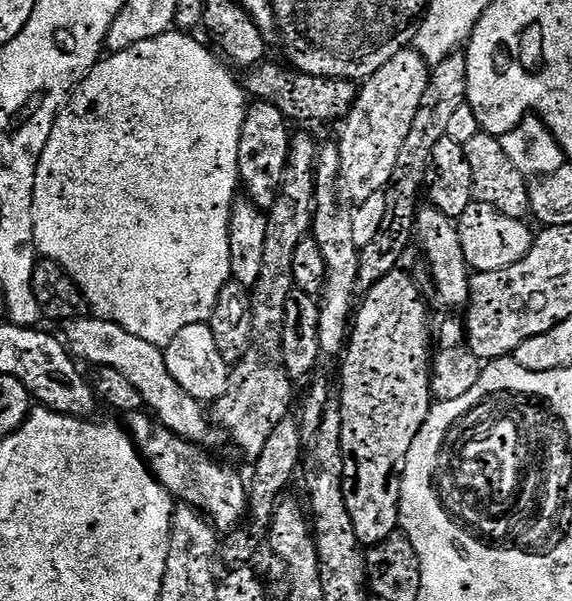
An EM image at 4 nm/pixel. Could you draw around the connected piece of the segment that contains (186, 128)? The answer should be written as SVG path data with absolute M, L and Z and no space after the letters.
M170 29L165 34L152 37L150 40L140 41L139 44L134 44L130 48L114 54L107 54L99 59L98 64L89 71L85 79L71 91L74 96L74 102L70 107L66 108L65 115L62 119L58 119L58 127L54 127L54 132L48 137L42 155L38 158L38 168L35 171L34 177L34 201L31 209L32 215L32 233L34 234L33 246L36 248L39 256L51 259L54 263L59 263L66 270L67 275L74 280L79 291L82 292L85 302L88 304L95 316L103 319L110 319L116 325L120 325L128 333L132 333L136 337L140 337L144 341L148 341L152 345L160 348L165 348L166 344L172 341L172 337L176 337L176 333L180 333L180 329L188 329L188 325L196 325L197 323L207 322L212 313L212 309L216 305L217 298L220 297L220 291L224 289L226 283L231 282L230 274L230 209L236 201L234 196L234 186L239 186L238 178L238 142L240 141L240 129L244 125L245 110L238 111L238 102L244 99L244 91L241 86L234 84L233 79L221 67L221 62L214 61L215 52L209 46L205 47L202 43L197 43L193 39L193 34L179 33L177 30Z

